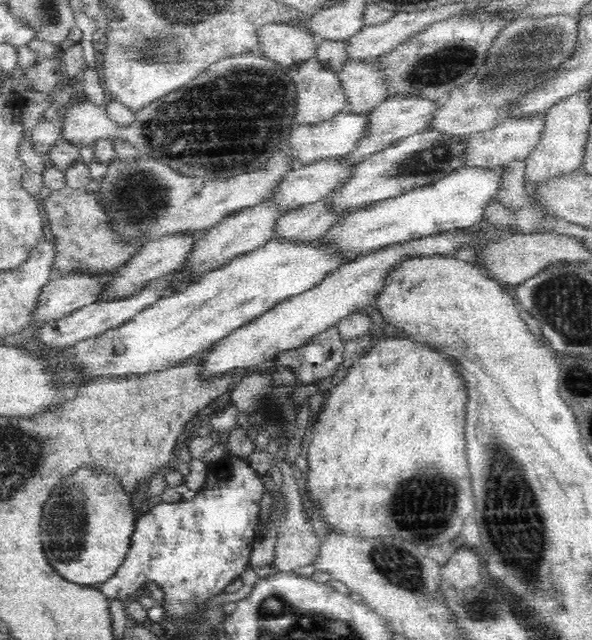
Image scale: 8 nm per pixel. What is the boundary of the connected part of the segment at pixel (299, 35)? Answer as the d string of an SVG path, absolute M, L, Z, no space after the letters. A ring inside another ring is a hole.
M266 23L256 29L256 54L281 69L290 70L312 58L318 42L314 36L293 23Z

